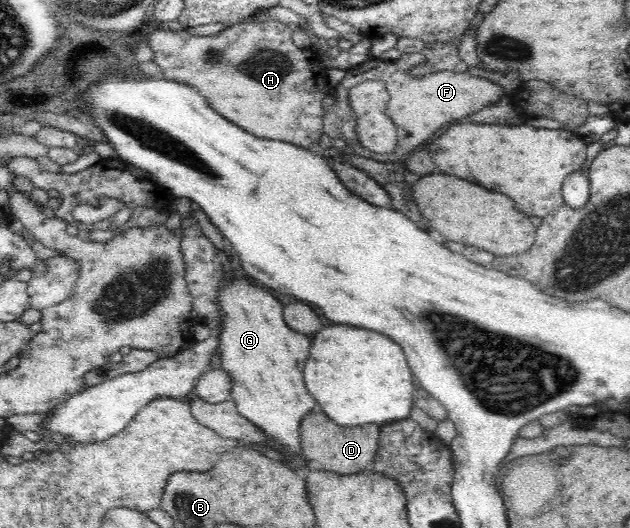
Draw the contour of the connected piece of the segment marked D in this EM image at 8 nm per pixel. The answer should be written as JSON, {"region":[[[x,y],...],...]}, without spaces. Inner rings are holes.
{"region":[[[323,411],[304,416],[300,425],[301,457],[321,470],[341,475],[358,474],[373,464],[378,449],[381,426],[376,424],[343,427],[330,420]]]}

